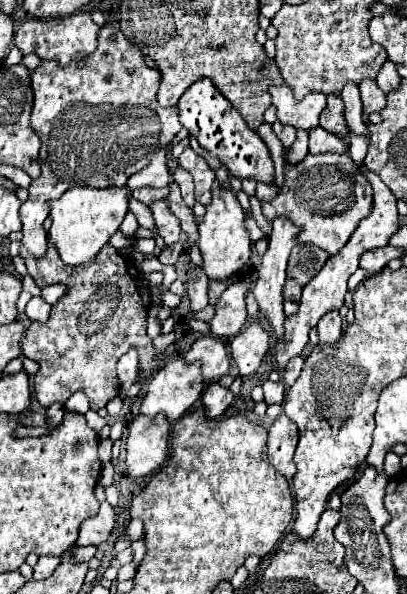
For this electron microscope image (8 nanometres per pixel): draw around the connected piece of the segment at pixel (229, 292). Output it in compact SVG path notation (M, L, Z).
M241 279L241 281L235 281L231 283L223 295L219 297L215 309L215 317L209 321L211 325L211 333L221 337L221 339L229 339L229 337L235 337L245 321L247 321L247 309L245 309L245 299L247 299L247 293L251 291L253 283L247 281L247 279Z

